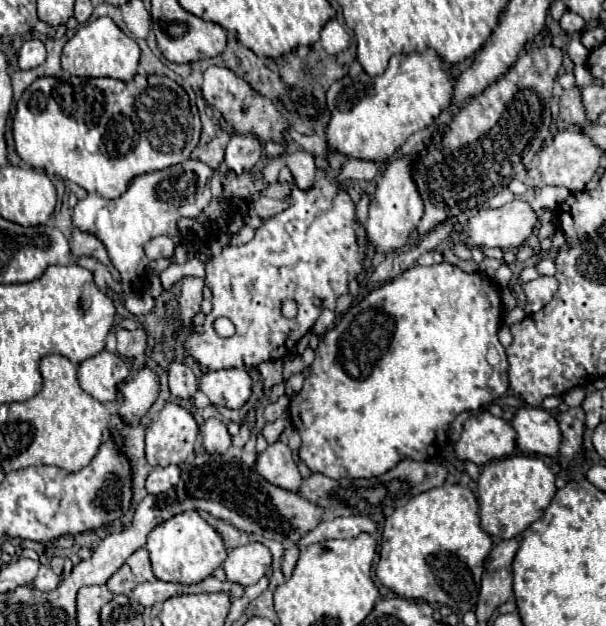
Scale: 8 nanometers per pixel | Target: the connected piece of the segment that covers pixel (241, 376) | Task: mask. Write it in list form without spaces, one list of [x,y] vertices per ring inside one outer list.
[[[245,369],[207,371],[199,381],[199,389],[215,407],[239,409],[251,397],[251,377]]]

